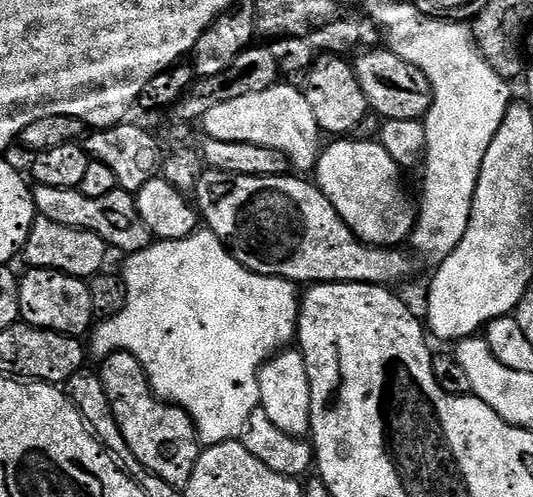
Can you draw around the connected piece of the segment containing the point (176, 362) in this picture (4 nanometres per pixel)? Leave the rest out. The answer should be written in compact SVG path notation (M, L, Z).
M210 231L191 233L189 237L181 241L157 240L147 249L127 254L125 261L128 262L124 265L122 276L126 287L126 307L122 307L122 311L118 315L101 320L91 330L91 352L93 349L98 355L97 358L100 359L108 357L111 353L132 353L135 355L138 363L143 367L153 391L156 392L156 396L161 401L179 405L181 409L185 409L191 415L196 423L196 433L205 446L221 445L223 441L243 438L244 428L250 415L254 410L260 408L260 368L271 357L289 348L296 341L296 318L300 315L300 302L298 292L296 293L297 286L284 277L267 277L250 271L242 263L238 263L238 259L232 257L227 244L221 241L219 237L215 237Z

